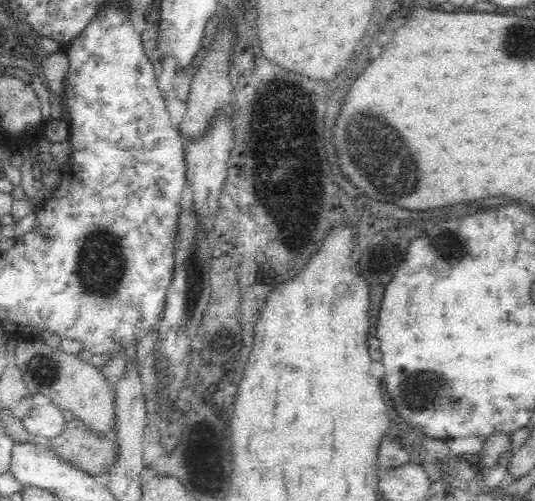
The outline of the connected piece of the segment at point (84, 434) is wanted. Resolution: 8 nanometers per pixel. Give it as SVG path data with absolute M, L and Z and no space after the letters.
M75 417L65 427L59 437L51 439L55 454L62 461L92 476L107 473L117 464L119 444L115 434L95 432Z

